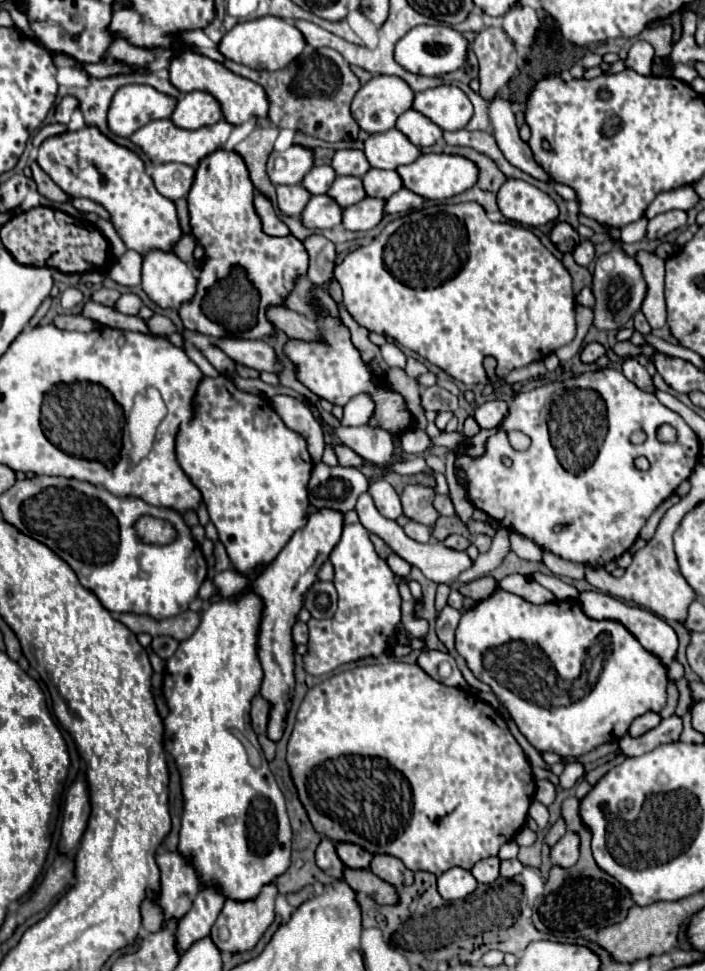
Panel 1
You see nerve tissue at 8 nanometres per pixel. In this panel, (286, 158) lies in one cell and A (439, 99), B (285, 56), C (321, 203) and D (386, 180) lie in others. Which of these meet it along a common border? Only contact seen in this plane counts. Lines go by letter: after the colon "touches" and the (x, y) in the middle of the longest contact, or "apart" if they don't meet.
A: apart
B: apart
C: apart
D: apart

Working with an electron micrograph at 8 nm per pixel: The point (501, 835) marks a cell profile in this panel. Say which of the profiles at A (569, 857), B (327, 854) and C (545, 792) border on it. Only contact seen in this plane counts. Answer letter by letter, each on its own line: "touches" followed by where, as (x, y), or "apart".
A: apart
B: touches (329, 838)
C: touches (535, 788)

